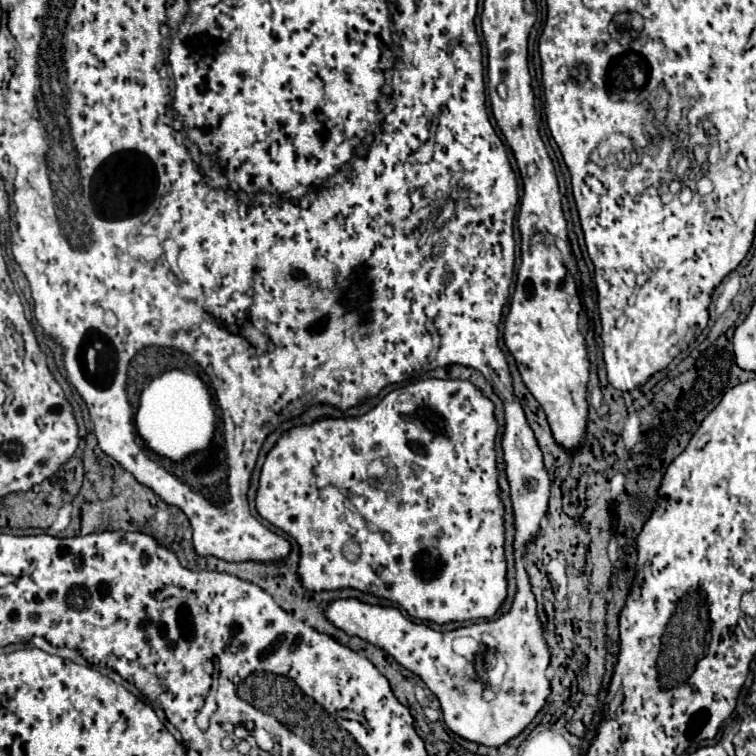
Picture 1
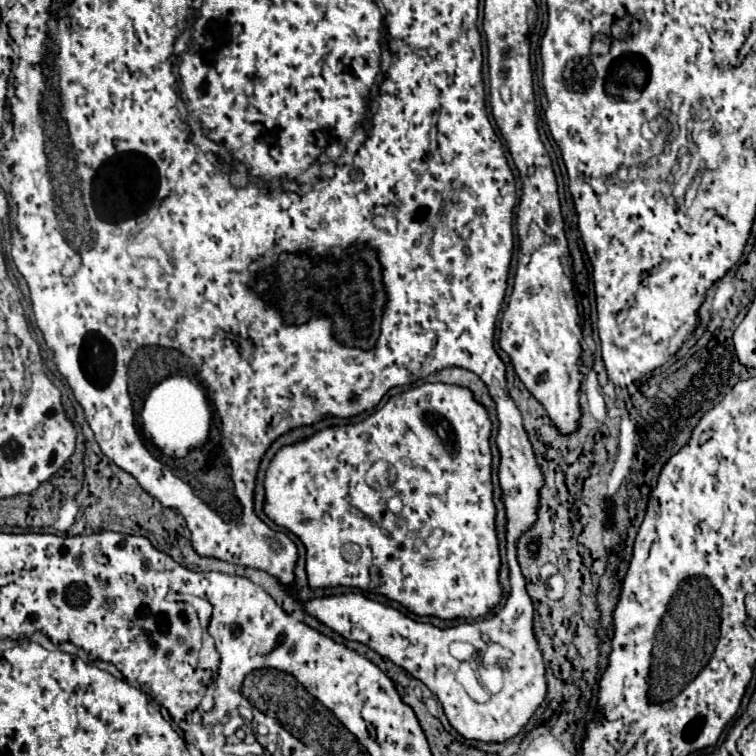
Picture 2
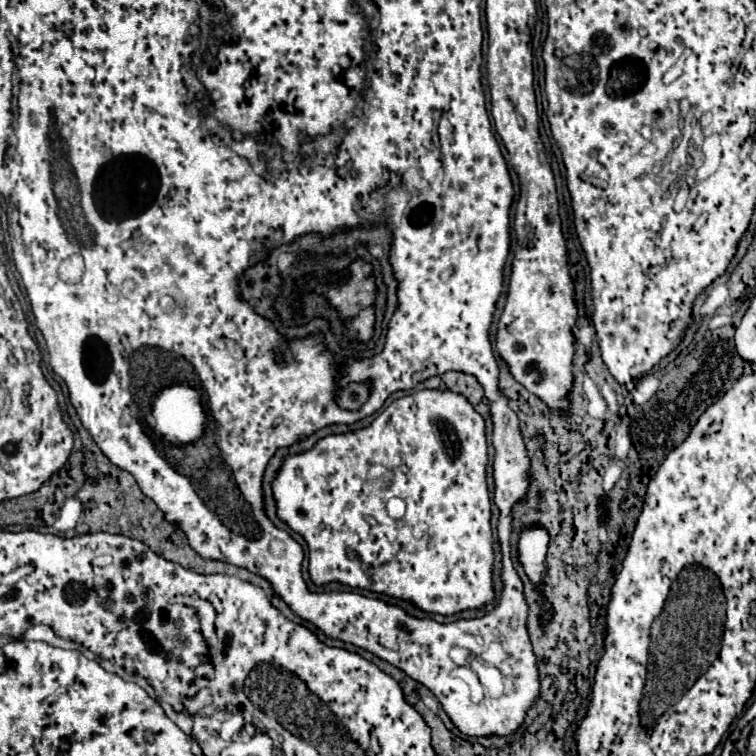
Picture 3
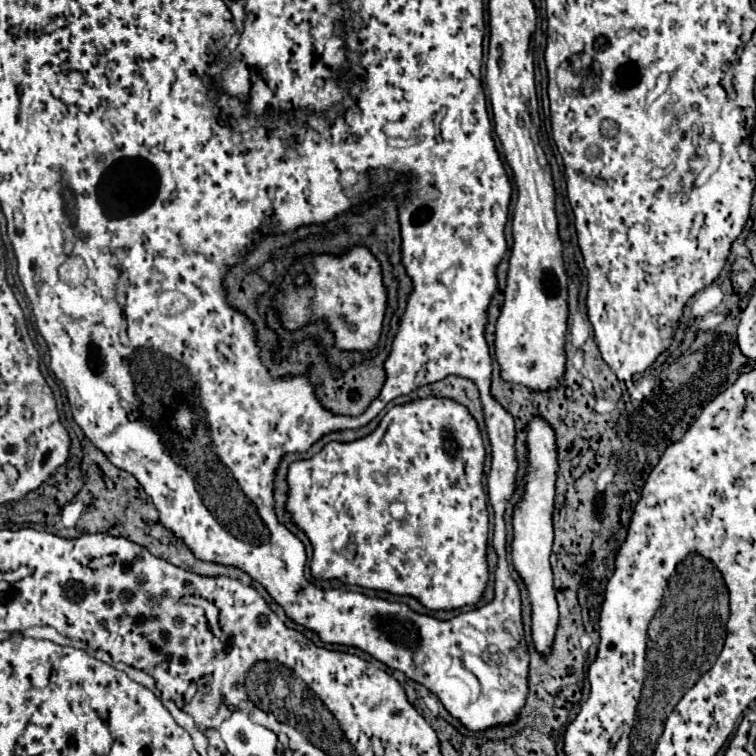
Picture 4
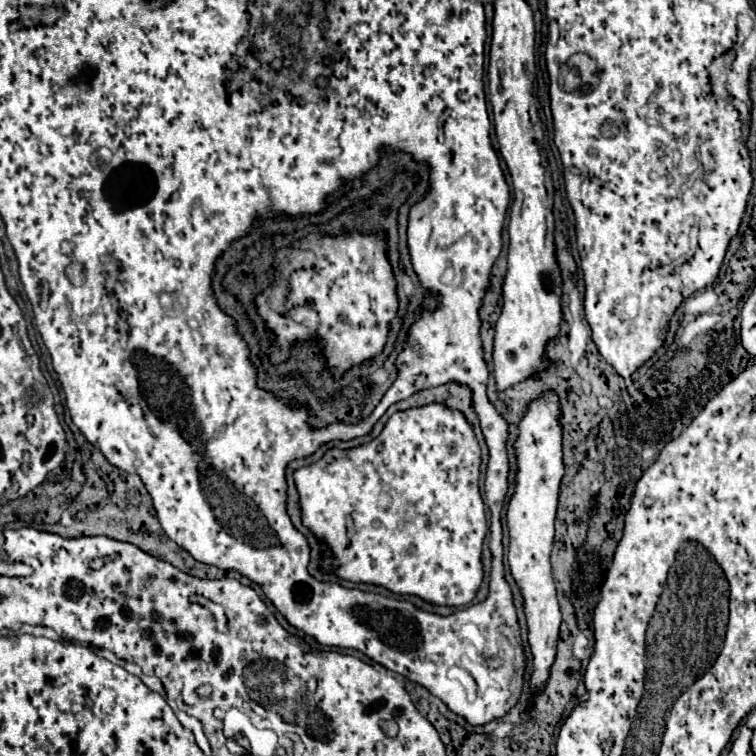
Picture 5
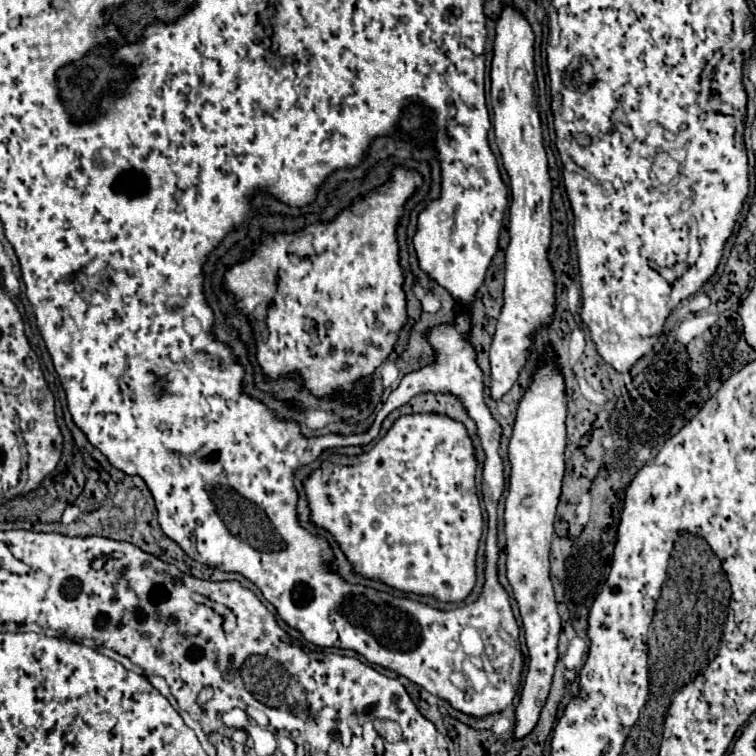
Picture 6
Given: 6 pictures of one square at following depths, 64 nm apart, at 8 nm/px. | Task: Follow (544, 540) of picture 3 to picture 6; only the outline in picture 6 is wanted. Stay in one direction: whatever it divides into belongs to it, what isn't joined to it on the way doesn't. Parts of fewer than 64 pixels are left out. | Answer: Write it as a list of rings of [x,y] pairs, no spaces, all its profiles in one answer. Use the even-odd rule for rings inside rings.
[[[548,348],[544,368],[532,378],[528,394],[524,394],[510,440],[510,492],[506,496],[506,570],[520,606],[520,616],[526,632],[526,646],[530,650],[530,664],[522,688],[520,706],[516,710],[516,738],[530,734],[538,722],[538,714],[546,702],[554,664],[558,660],[558,632],[560,614],[556,608],[554,588],[550,580],[550,540],[554,534],[554,516],[564,476],[564,446],[566,446],[566,396],[564,378],[554,370],[554,352]]]

